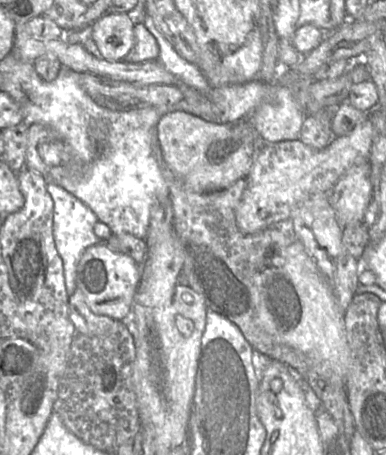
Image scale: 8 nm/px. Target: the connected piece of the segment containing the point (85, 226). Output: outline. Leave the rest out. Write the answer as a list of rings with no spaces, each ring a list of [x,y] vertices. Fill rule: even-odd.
[[[48,182],[47,191],[54,203],[53,236],[57,251],[62,258],[66,290],[70,297],[77,288],[77,266],[85,250],[90,246],[106,243],[107,241],[99,240],[94,233],[94,225],[99,220],[85,203],[64,188],[52,182]]]

